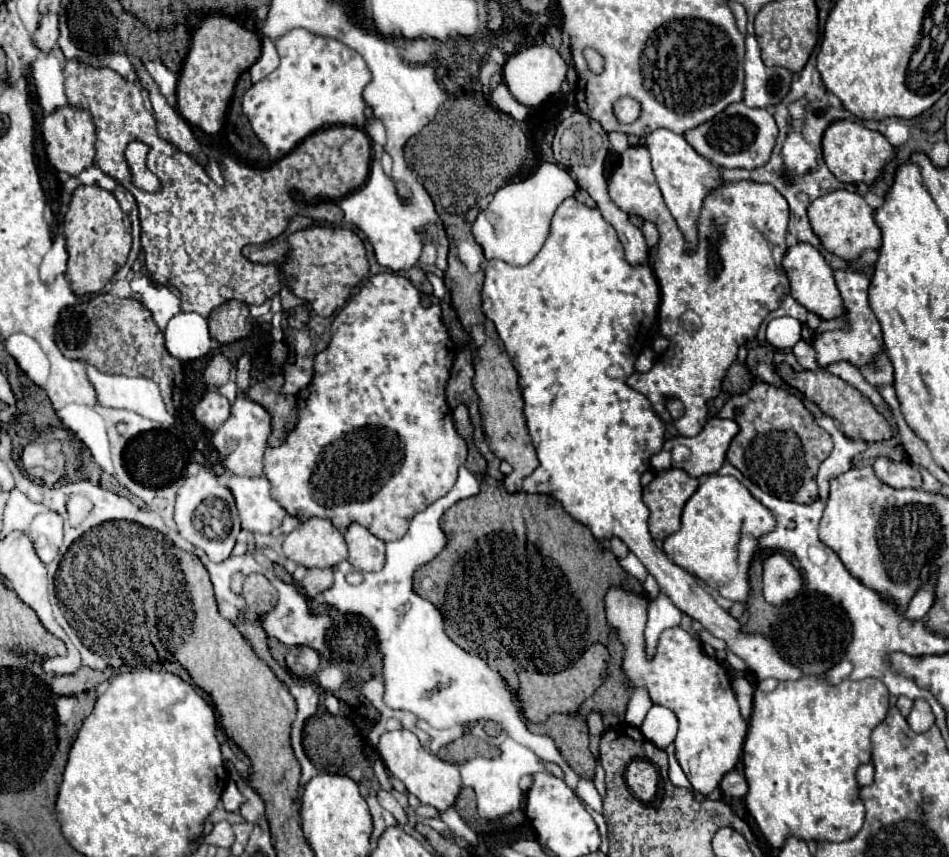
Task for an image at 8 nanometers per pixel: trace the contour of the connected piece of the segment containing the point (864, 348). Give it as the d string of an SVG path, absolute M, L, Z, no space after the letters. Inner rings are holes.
M837 270L835 280L837 280L837 288L841 290L841 296L843 296L843 302L845 302L849 330L825 332L817 338L817 342L813 340L813 348L817 350L817 360L819 360L821 366L827 366L827 364L839 362L839 360L847 360L847 362L851 362L853 366L859 368L859 366L871 362L871 358L875 356L875 350L881 350L881 346L883 346L879 320L875 318L873 310L869 308L869 302L867 302L869 276L863 276L863 274L857 274L857 272Z

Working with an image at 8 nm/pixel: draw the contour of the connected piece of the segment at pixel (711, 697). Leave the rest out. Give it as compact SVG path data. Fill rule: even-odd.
M611 588L607 592L607 596L605 596L607 622L611 622L611 628L617 630L619 640L625 646L623 670L625 670L625 676L629 678L629 684L633 688L645 686L649 690L649 694L651 694L653 704L665 706L665 708L675 712L675 716L679 720L679 734L675 738L679 764L681 764L683 772L687 774L687 778L689 778L691 786L695 788L695 792L707 796L715 788L719 788L719 782L721 782L723 774L731 772L735 768L735 764L737 764L737 760L741 756L741 750L743 750L743 742L745 742L745 734L747 734L747 722L743 720L743 716L739 712L739 704L737 704L735 692L731 690L731 682L729 682L729 674L727 674L725 666L721 666L717 660L705 656L703 650L701 650L701 642L695 640L693 636L689 636L679 626L669 628L669 630L665 630L661 634L653 660L649 660L645 656L643 630L645 630L645 622L647 622L647 604L649 602L643 596L623 594L623 590Z

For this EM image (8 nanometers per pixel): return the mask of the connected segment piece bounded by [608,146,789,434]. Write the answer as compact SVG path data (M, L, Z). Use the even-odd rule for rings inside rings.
M645 146L627 148L621 154L621 164L608 179L608 192L611 200L627 214L641 216L643 220L651 220L659 230L659 244L657 244L655 258L653 258L653 274L659 282L659 328L660 333L671 342L667 352L659 356L653 368L645 374L631 374L627 378L627 386L643 394L655 414L671 424L679 434L699 434L707 422L709 406L707 402L713 400L721 390L721 380L727 368L733 364L737 350L747 338L755 338L763 318L779 308L789 294L789 280L783 270L783 256L787 252L785 236L787 236L787 200L767 184L755 182L725 182L719 190L709 194L703 204L703 212L699 218L701 242L693 254L685 252L685 238L675 224L673 216L669 214L661 190L655 182L651 170L651 158ZM667 398L679 398L684 402L684 415L679 420L673 420L665 408Z

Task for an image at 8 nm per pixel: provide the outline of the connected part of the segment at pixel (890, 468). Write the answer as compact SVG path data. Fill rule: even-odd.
M879 456L873 470L879 480L893 488L919 488L923 482L919 467L909 462L895 462Z

